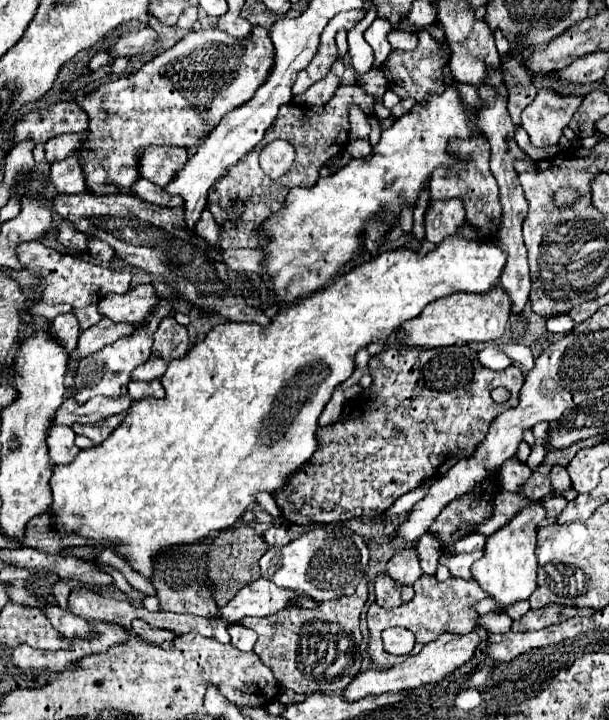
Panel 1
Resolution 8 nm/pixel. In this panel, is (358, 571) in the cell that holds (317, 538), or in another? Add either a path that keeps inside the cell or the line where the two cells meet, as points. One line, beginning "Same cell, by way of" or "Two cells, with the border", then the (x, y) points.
Same cell, by way of (328, 544), (335, 549)

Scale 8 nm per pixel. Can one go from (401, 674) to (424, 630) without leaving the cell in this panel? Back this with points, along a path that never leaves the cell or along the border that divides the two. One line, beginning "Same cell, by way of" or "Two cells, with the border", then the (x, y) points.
Two cells, with the border (376, 667), (387, 669), (397, 664), (402, 664), (407, 658), (416, 656), (425, 644), (443, 635), (443, 632), (463, 635), (472, 632), (477, 625)

